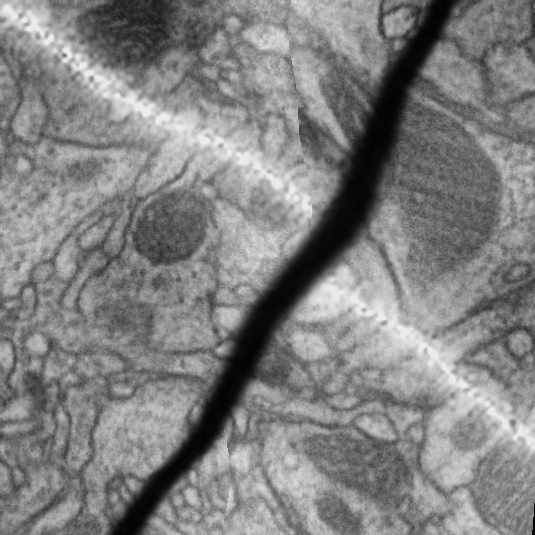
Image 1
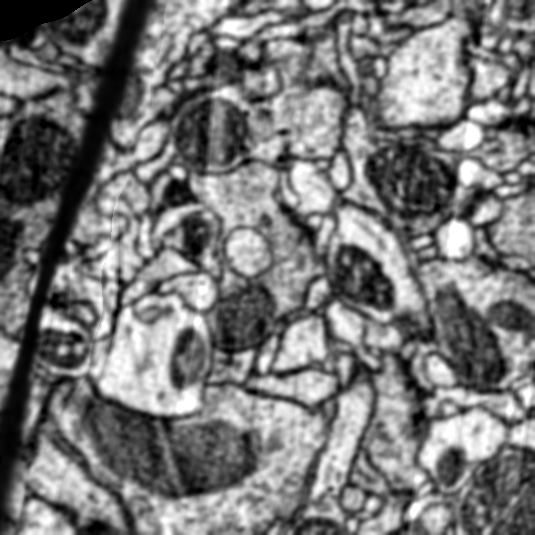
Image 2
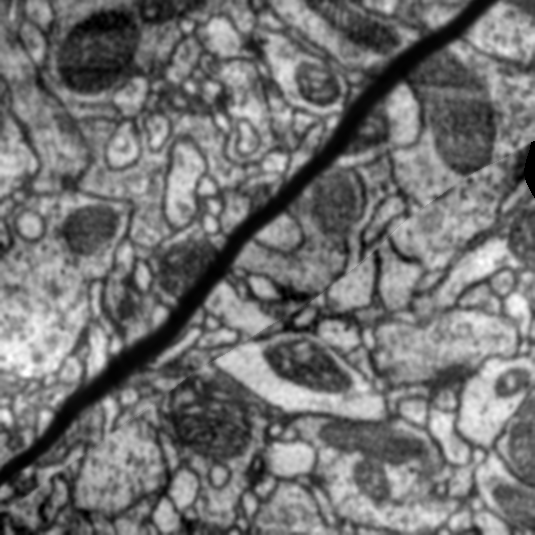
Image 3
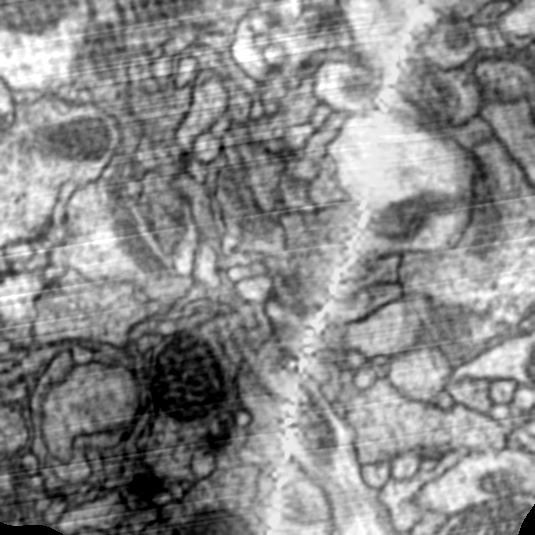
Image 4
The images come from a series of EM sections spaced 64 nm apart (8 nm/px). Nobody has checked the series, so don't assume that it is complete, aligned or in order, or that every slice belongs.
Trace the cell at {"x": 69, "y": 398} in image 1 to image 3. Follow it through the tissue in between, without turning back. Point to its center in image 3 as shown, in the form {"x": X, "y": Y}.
{"x": 59, "y": 497}

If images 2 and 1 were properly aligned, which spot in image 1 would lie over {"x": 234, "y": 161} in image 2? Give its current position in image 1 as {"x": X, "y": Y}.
{"x": 201, "y": 246}

